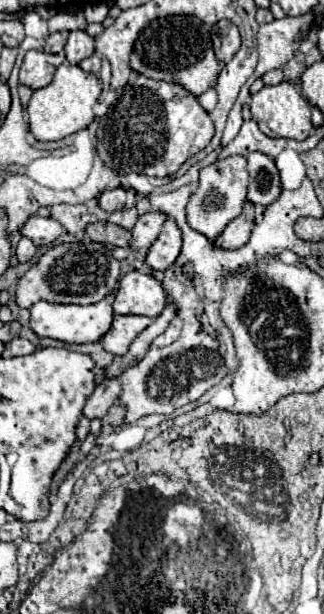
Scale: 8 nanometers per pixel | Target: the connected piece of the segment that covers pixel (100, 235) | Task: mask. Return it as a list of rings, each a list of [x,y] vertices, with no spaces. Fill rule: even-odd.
[[[91,223],[87,225],[85,233],[91,241],[99,241],[115,247],[129,247],[131,243],[131,233],[121,225],[113,225],[113,223]]]

